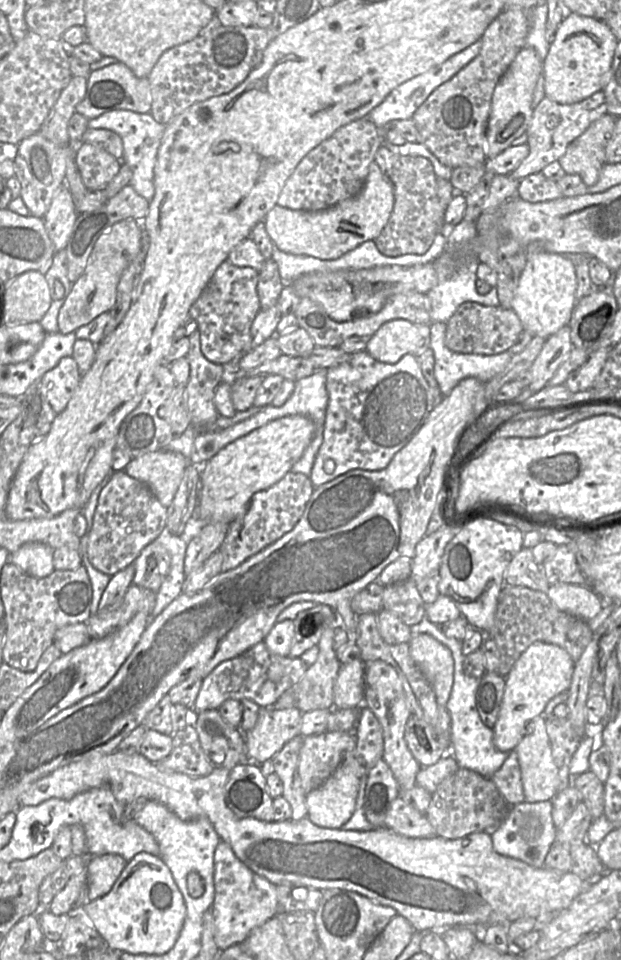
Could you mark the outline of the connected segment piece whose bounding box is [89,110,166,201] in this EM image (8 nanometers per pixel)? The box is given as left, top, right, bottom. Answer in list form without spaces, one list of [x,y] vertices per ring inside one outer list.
[[[113,110],[89,120],[89,128],[108,129],[121,137],[124,147],[122,163],[127,164],[133,173],[130,185],[139,195],[151,201],[155,194],[154,166],[166,125],[158,123],[151,113],[142,114],[130,110]]]

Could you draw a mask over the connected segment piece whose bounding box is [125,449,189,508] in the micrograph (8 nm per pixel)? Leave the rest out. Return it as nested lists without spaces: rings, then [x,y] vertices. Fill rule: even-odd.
[[[161,449],[131,459],[125,467],[125,472],[145,484],[167,508],[188,463],[181,453]]]

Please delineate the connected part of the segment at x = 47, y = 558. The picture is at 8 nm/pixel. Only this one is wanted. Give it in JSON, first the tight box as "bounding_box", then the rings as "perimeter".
{"bounding_box":[9,542,54,578],"perimeter":[[[41,542],[23,544],[16,552],[10,554],[9,561],[37,578],[50,575],[54,570],[53,548]]]}

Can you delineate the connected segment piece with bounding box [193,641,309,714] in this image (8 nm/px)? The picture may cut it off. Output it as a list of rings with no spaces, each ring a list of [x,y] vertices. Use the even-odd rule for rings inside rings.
[[[263,641],[259,642],[243,654],[223,661],[203,679],[193,713],[198,714],[205,710],[218,709],[228,699],[240,702],[248,699],[255,702],[260,708],[271,706],[286,690],[298,683],[308,667],[299,657],[275,655],[268,650]]]

